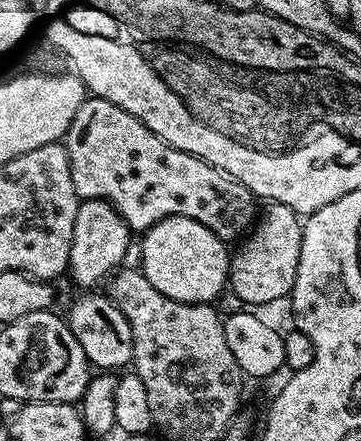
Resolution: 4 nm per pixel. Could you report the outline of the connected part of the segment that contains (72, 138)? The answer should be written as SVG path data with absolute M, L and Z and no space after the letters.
M90 96L80 104L72 124L65 132L64 145L70 157L70 175L79 199L109 202L122 215L131 231L145 232L161 218L177 216L196 220L219 238L231 240L237 234L245 235L255 221L256 199L248 187L195 154L187 154L185 150L175 150L166 145L139 118L133 118L127 110L121 110L103 98Z

